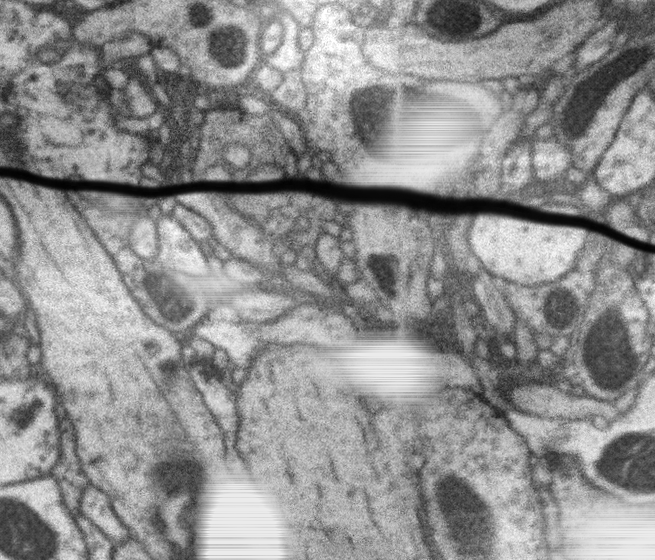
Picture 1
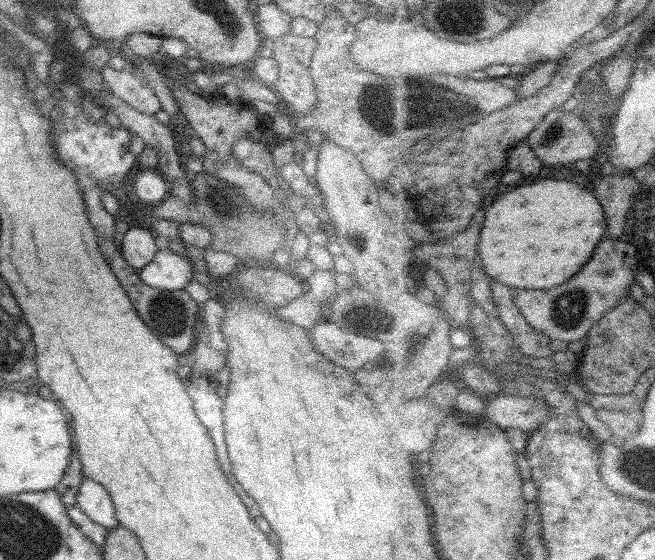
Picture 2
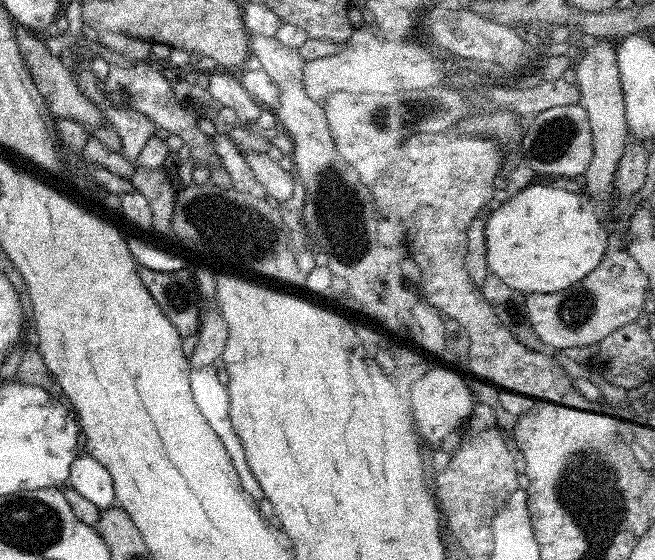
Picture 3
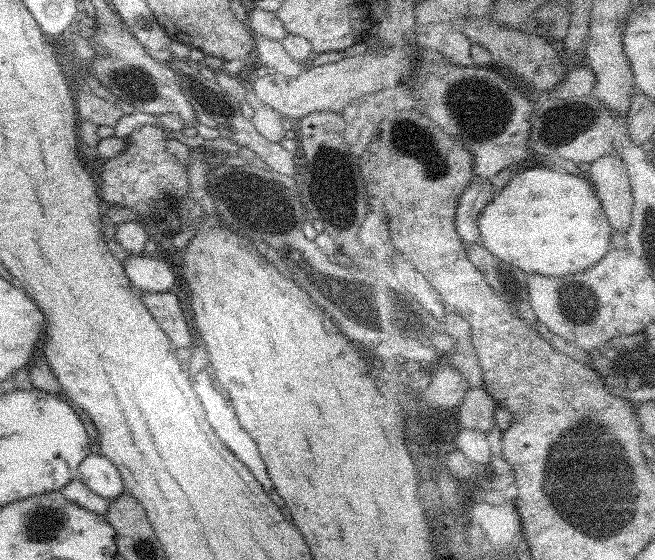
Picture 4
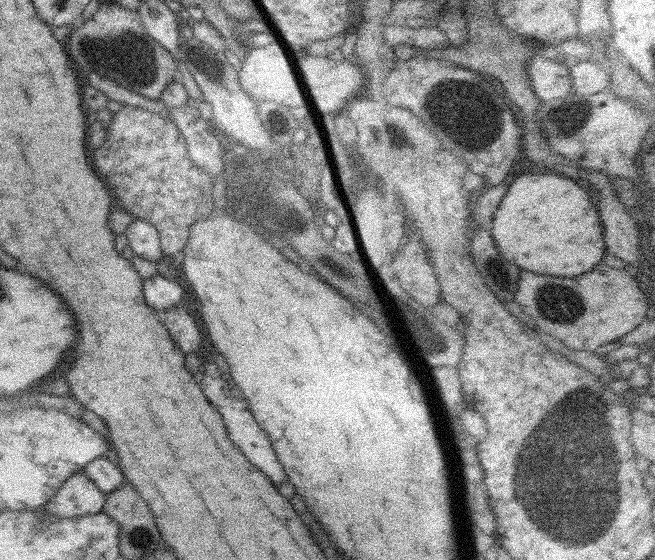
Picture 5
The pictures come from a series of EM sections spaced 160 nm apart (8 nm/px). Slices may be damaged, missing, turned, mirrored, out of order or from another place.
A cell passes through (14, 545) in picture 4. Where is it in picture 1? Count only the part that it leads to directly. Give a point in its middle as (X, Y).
(25, 528)

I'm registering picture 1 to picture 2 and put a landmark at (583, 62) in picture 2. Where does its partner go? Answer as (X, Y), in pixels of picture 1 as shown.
(582, 71)

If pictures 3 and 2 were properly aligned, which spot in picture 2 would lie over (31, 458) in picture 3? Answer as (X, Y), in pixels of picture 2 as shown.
(28, 464)

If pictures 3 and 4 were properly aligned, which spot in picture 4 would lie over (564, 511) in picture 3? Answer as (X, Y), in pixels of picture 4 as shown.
(558, 514)

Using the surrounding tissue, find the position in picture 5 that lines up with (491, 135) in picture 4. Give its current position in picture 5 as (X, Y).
(489, 140)

